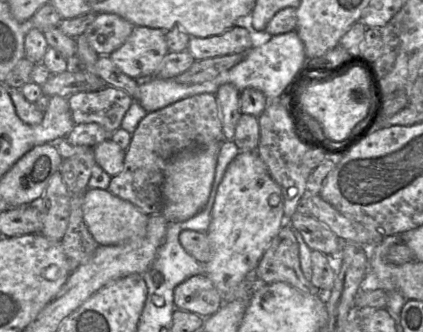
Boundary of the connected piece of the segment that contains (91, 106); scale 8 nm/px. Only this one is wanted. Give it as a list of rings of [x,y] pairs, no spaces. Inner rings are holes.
[[[104,86],[98,91],[79,92],[67,98],[73,122],[97,123],[109,134],[121,126],[133,98],[121,89]]]

